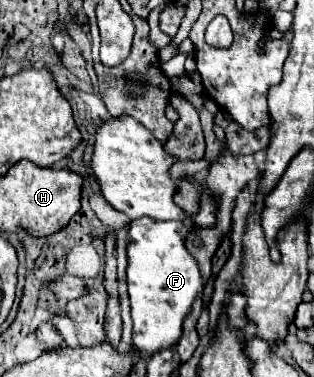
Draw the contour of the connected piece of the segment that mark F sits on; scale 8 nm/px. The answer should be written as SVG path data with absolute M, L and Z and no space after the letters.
M131 220L127 232L127 288L133 318L133 346L145 354L155 354L179 342L183 320L195 296L203 290L203 280L193 256L185 248L187 226L179 220Z

